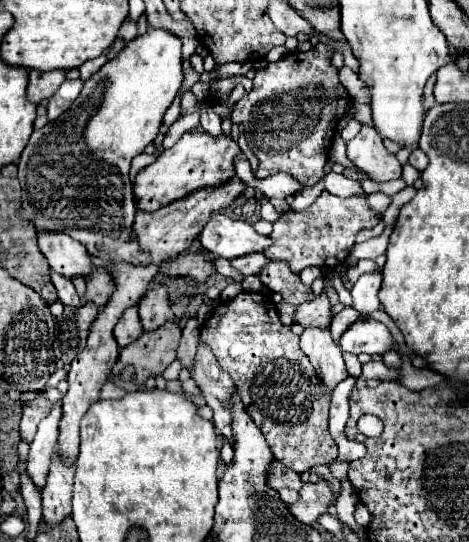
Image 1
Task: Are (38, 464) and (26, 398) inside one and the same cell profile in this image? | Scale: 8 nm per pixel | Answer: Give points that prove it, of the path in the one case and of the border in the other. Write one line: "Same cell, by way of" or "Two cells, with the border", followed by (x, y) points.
Two cells, with the border (30, 444), (35, 438), (39, 423), (49, 416), (56, 403)

